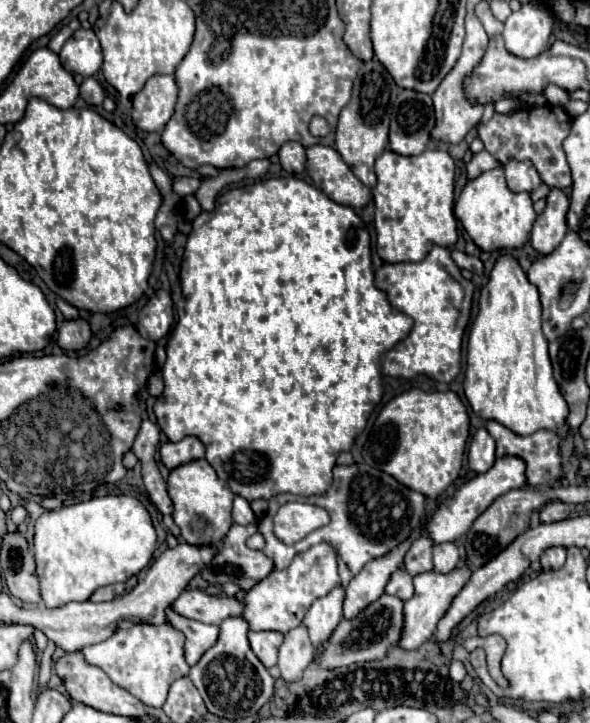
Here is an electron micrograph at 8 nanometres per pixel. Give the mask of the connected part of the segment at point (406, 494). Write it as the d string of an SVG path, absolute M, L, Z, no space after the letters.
M368 464L334 466L334 482L332 482L330 490L326 492L326 498L312 496L312 498L308 498L308 502L322 506L330 514L330 522L324 528L308 534L308 538L304 538L302 542L288 546L284 542L280 542L272 532L272 518L280 506L280 498L270 500L270 508L258 524L258 532L264 534L264 538L266 538L264 554L274 560L276 570L284 570L298 552L304 552L314 544L326 542L334 548L334 552L338 556L342 584L346 584L350 578L354 578L368 562L372 562L374 558L386 556L390 550L394 550L394 546L408 540L410 534L418 528L420 518L426 512L426 498L420 492L414 492L414 490L402 486L390 474L386 474L378 468L372 468Z

